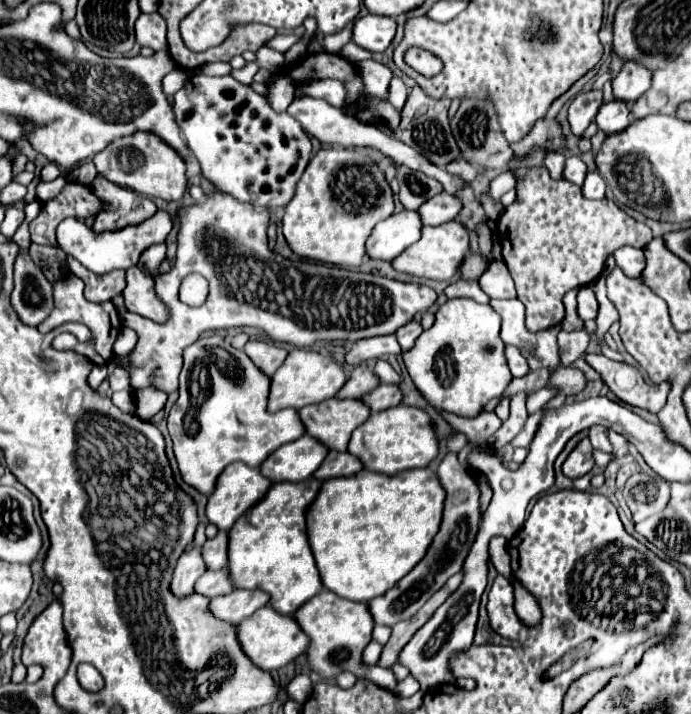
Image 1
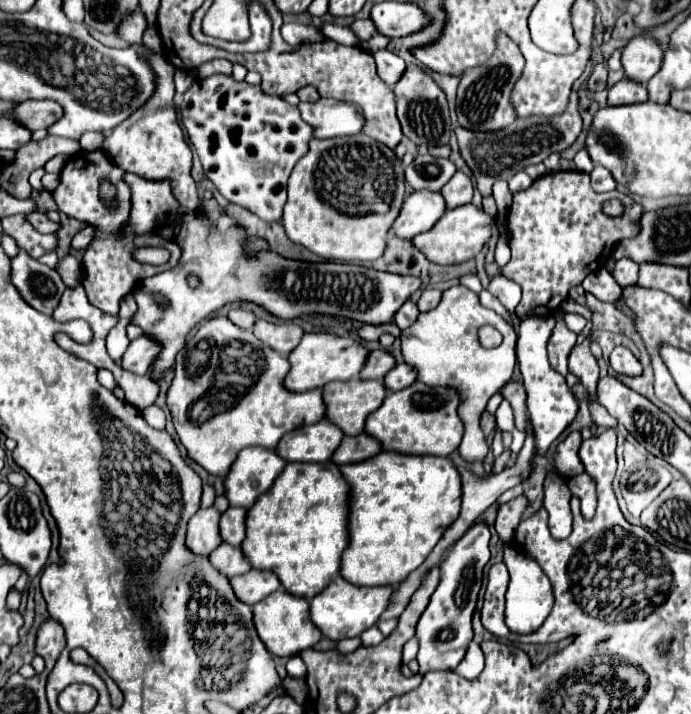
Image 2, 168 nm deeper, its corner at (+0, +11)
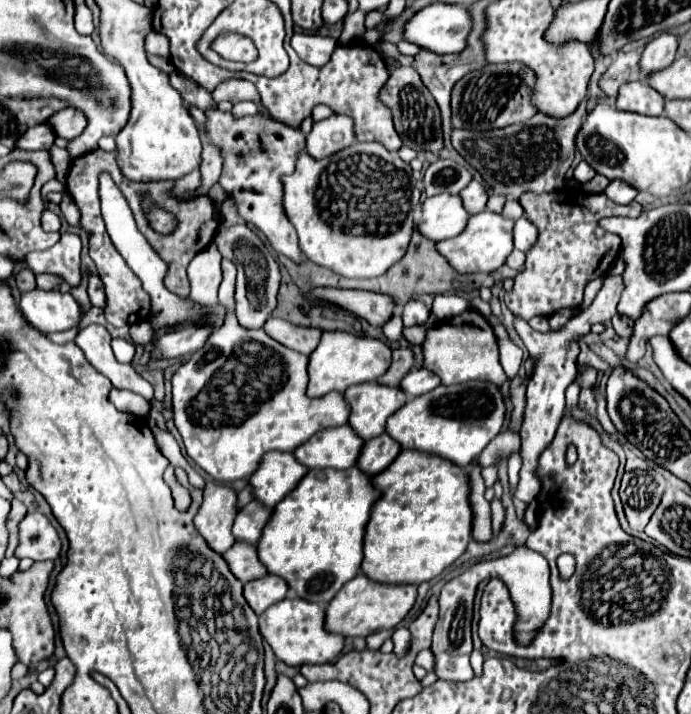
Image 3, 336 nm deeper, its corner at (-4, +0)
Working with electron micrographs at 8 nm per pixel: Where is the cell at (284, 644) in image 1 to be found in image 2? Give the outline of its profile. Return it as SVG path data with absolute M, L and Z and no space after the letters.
M277 590L253 606L253 624L265 648L275 656L295 656L321 640L321 630L309 618L309 602L285 590Z

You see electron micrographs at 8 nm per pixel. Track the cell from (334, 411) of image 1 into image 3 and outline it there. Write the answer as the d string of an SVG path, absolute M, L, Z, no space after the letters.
M377 381L351 385L345 391L345 397L351 405L349 425L365 441L385 433L385 423L389 415L393 415L399 407L407 403L407 395L401 389L381 385Z

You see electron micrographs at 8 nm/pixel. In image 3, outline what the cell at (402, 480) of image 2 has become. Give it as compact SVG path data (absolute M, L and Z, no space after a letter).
M403 449L397 459L373 477L381 499L371 511L365 533L363 573L377 583L421 585L455 563L471 541L473 511L469 503L469 473L433 453Z

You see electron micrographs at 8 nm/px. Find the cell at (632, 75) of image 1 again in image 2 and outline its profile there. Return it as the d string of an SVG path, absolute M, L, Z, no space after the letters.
M647 34L629 40L621 56L625 76L643 86L649 82L651 76L657 74L661 60L663 60L661 46Z

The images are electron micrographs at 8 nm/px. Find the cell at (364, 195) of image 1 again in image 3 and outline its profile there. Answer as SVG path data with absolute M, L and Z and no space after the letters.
M353 143L347 149L323 161L299 153L295 171L281 177L283 209L289 223L299 235L299 247L305 257L321 267L327 267L343 277L369 279L383 275L405 253L413 235L413 211L421 209L421 191L411 173L411 167L397 155L379 147L379 143Z

